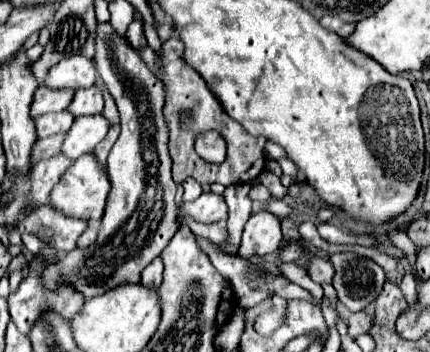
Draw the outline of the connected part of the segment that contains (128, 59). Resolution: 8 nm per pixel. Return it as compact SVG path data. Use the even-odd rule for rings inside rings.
M99 24L97 28L97 52L95 52L95 66L101 74L107 90L117 102L121 114L121 134L113 144L107 160L107 176L111 182L111 192L107 198L105 214L101 218L101 228L97 234L97 242L89 248L75 248L63 258L57 260L57 266L49 266L45 270L45 286L57 290L57 282L69 282L85 300L95 298L97 294L105 294L105 290L119 286L121 282L141 282L141 270L153 262L161 254L161 250L169 244L173 234L179 228L179 210L175 206L175 192L177 186L171 180L171 158L167 152L167 126L163 122L163 102L165 92L159 78L149 74L149 68L137 56L125 38L117 36L111 24Z

